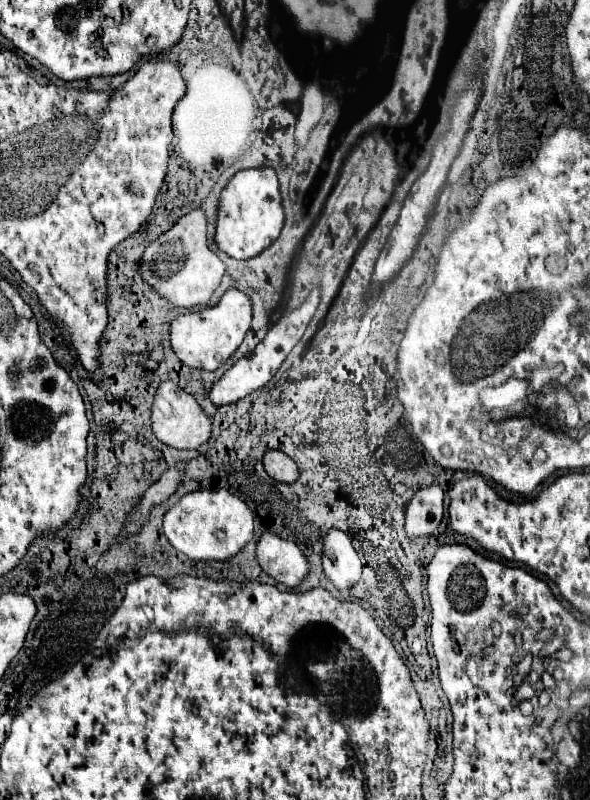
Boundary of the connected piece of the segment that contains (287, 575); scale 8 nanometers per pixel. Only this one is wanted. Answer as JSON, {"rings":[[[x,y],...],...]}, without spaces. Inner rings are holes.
{"rings":[[[262,532],[256,544],[256,558],[268,576],[288,588],[296,588],[310,568],[306,556],[294,542],[282,540],[270,532]]]}

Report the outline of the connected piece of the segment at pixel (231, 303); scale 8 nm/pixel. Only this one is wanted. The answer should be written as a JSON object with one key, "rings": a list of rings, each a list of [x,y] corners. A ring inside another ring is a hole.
{"rings":[[[228,288],[216,306],[208,306],[198,312],[188,312],[172,318],[170,344],[182,364],[200,370],[216,370],[242,344],[246,332],[250,330],[250,322],[252,322],[250,298],[236,288]]]}

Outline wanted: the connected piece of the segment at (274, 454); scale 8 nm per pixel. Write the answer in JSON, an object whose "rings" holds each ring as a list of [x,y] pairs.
{"rings":[[[268,450],[262,458],[264,470],[278,482],[292,484],[298,478],[298,468],[290,456],[286,456],[280,450]]]}

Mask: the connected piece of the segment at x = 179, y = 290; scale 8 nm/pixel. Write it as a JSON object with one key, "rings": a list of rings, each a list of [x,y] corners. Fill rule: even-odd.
{"rings":[[[202,210],[184,214],[168,232],[152,240],[146,246],[138,266],[140,276],[146,280],[146,284],[150,284],[150,288],[154,288],[170,304],[184,308],[208,304],[212,292],[226,272],[224,262],[206,244],[206,216]]]}

